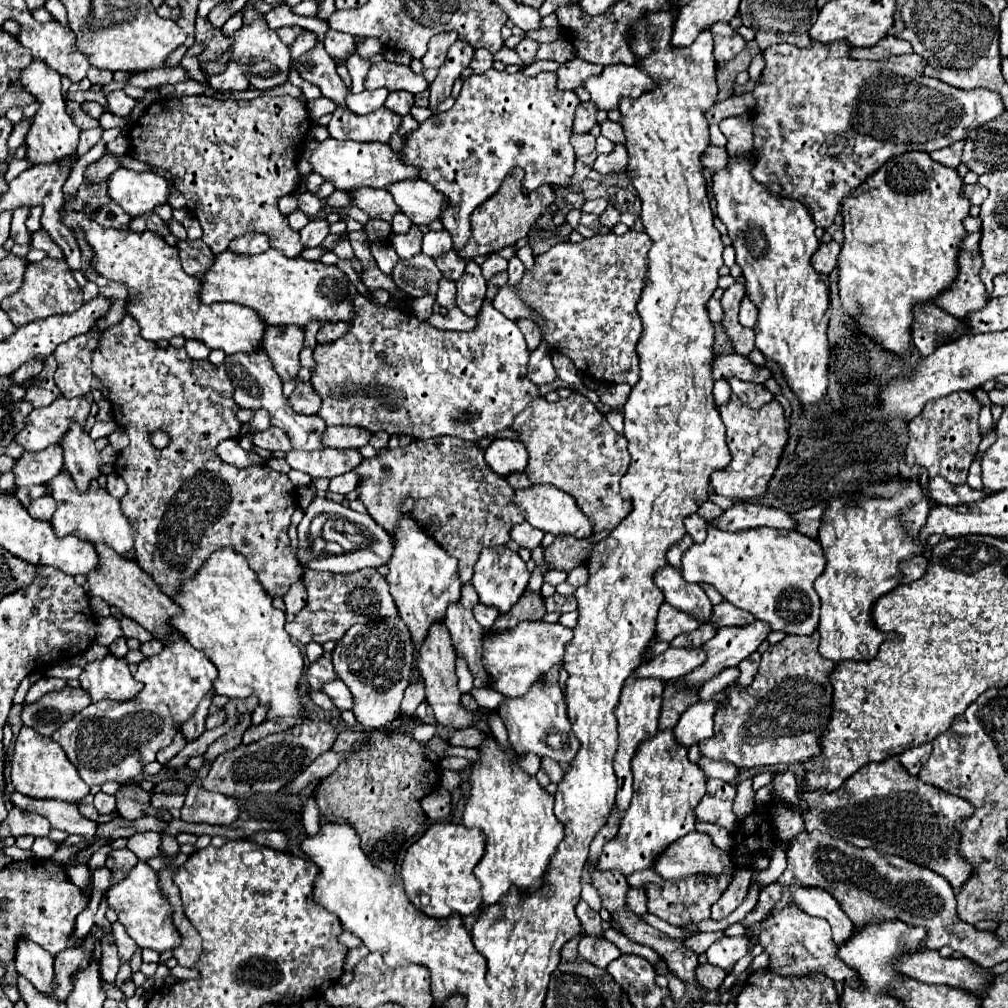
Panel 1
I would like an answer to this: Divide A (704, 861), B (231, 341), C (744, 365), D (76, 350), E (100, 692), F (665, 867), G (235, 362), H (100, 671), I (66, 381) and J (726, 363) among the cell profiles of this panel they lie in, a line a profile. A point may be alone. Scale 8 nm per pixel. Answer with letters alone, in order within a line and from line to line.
A F
B
C J
D I
E H
G

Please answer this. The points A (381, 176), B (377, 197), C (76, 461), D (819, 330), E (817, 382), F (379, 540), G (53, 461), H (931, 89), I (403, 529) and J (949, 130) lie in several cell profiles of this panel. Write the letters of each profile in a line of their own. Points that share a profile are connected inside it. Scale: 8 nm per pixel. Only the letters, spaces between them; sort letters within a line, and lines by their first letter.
A
B
C
D E
F
G
H J
I

